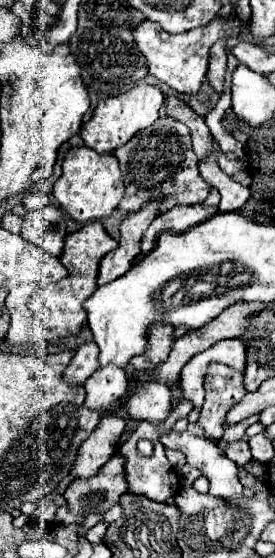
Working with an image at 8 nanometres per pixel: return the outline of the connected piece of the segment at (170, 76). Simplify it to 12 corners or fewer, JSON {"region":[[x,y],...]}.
{"region":[[237,18],[169,34],[143,20],[131,30],[149,74],[197,94],[209,48],[223,36],[253,42]]}

